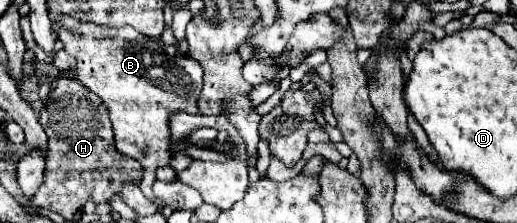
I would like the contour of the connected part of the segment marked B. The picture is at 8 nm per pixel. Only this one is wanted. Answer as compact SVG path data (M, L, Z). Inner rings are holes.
M65 17L55 25L55 31L65 43L65 51L77 61L73 69L75 79L97 93L107 105L115 129L115 147L143 165L143 179L139 185L143 195L163 207L165 203L153 195L151 187L157 167L169 165L175 155L169 115L175 111L201 115L197 107L197 95L203 83L201 65L189 57L169 57L155 39L137 33L133 27L113 29ZM69 29L77 29L79 33L71 33Z

